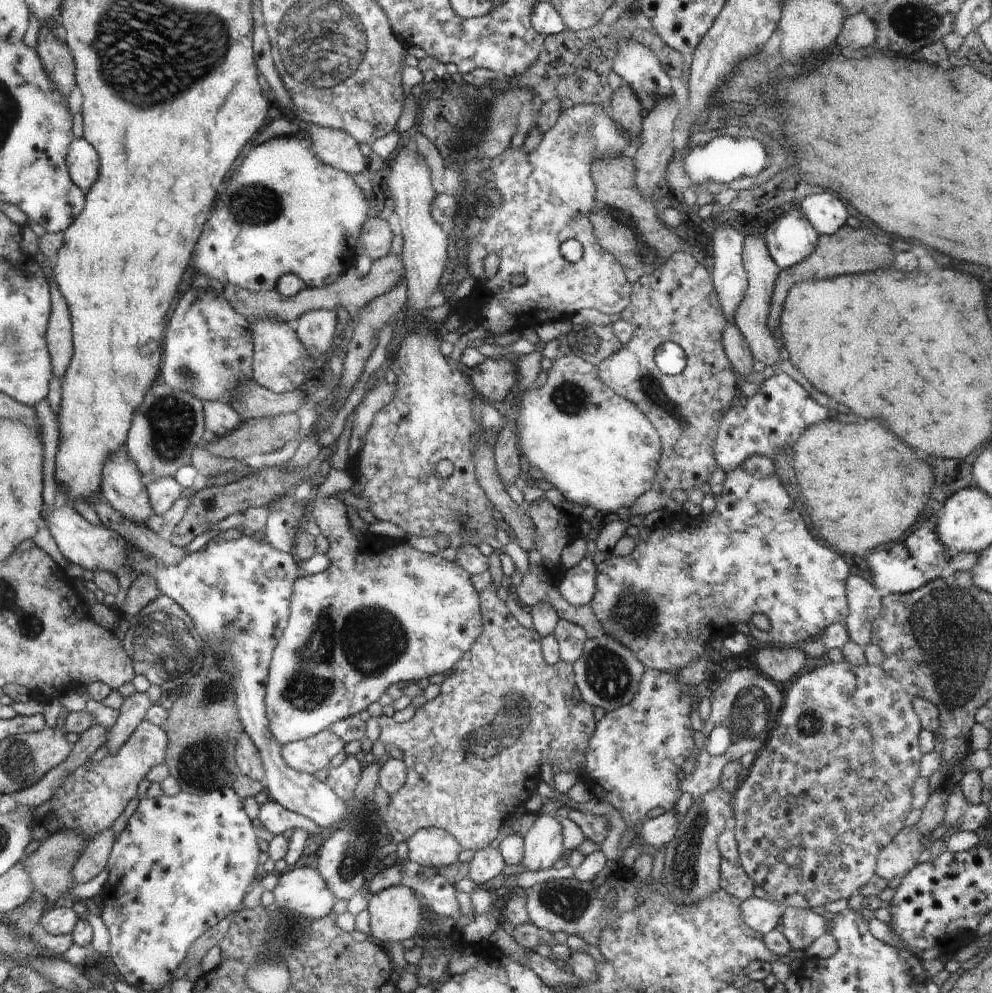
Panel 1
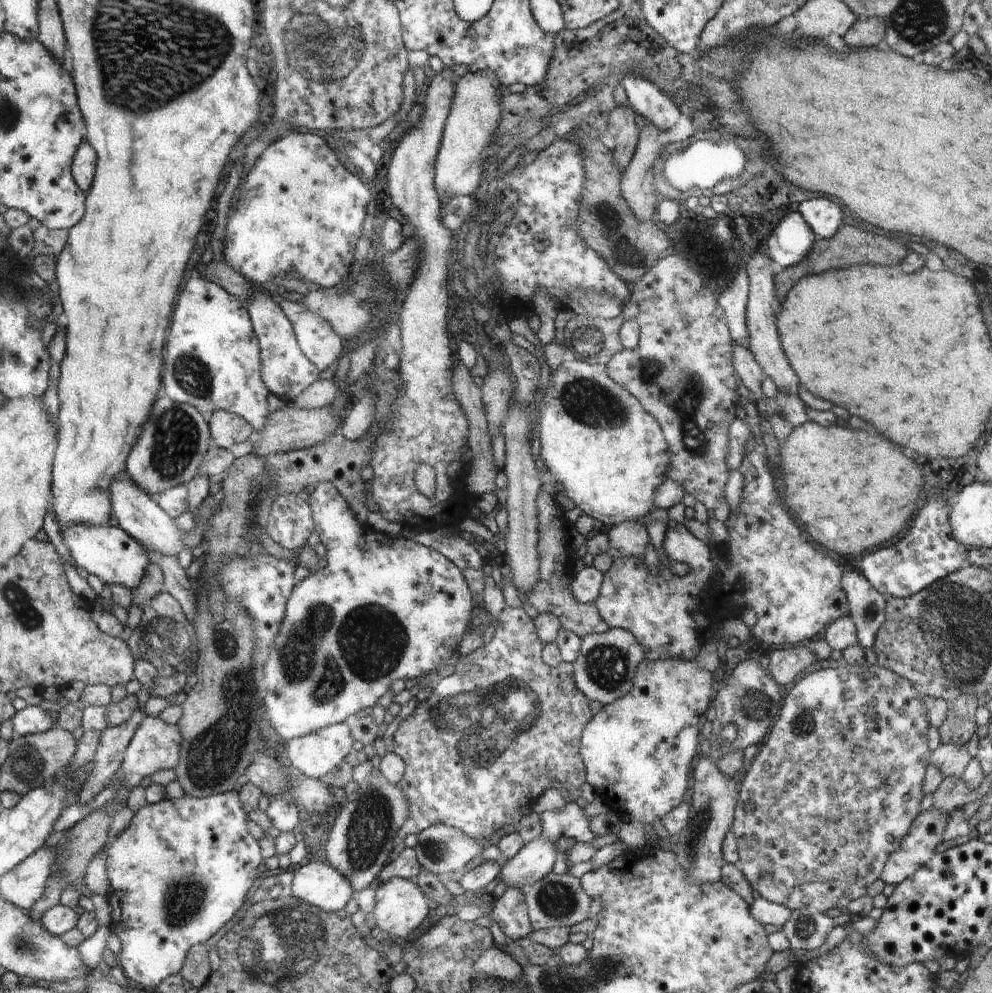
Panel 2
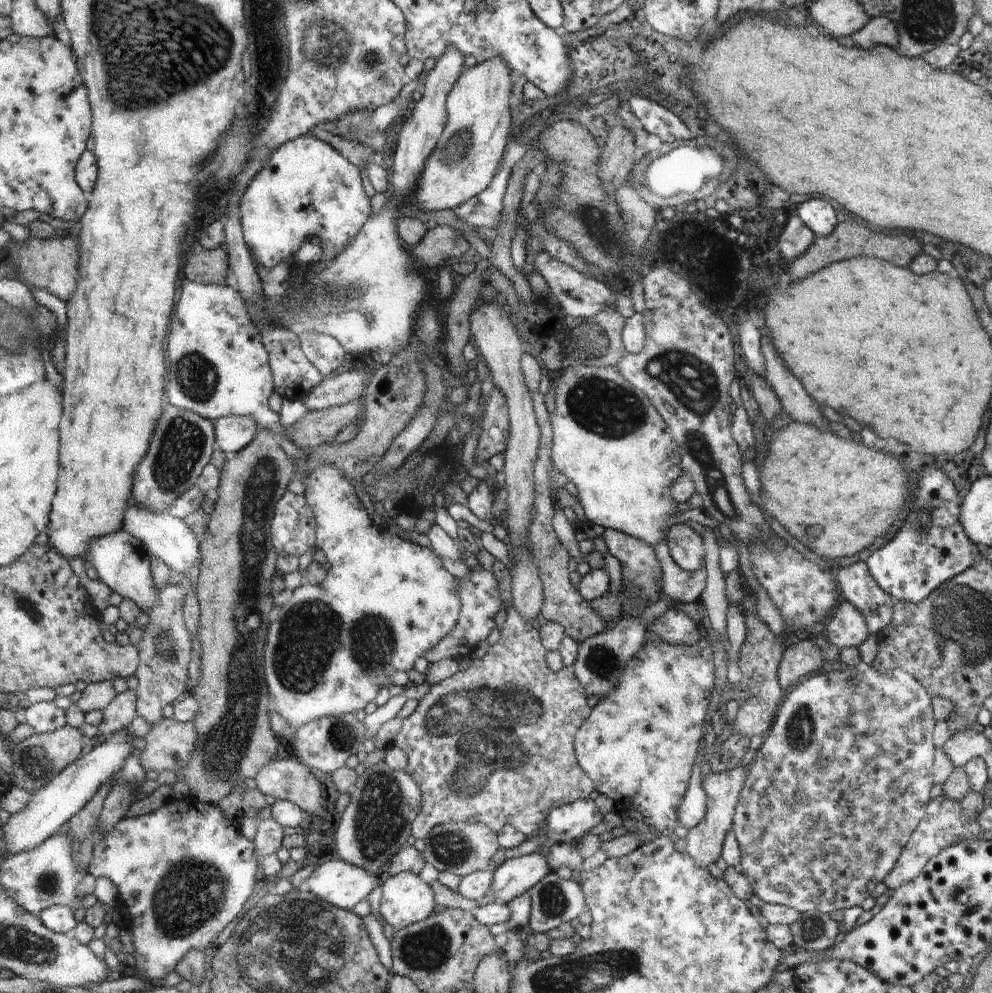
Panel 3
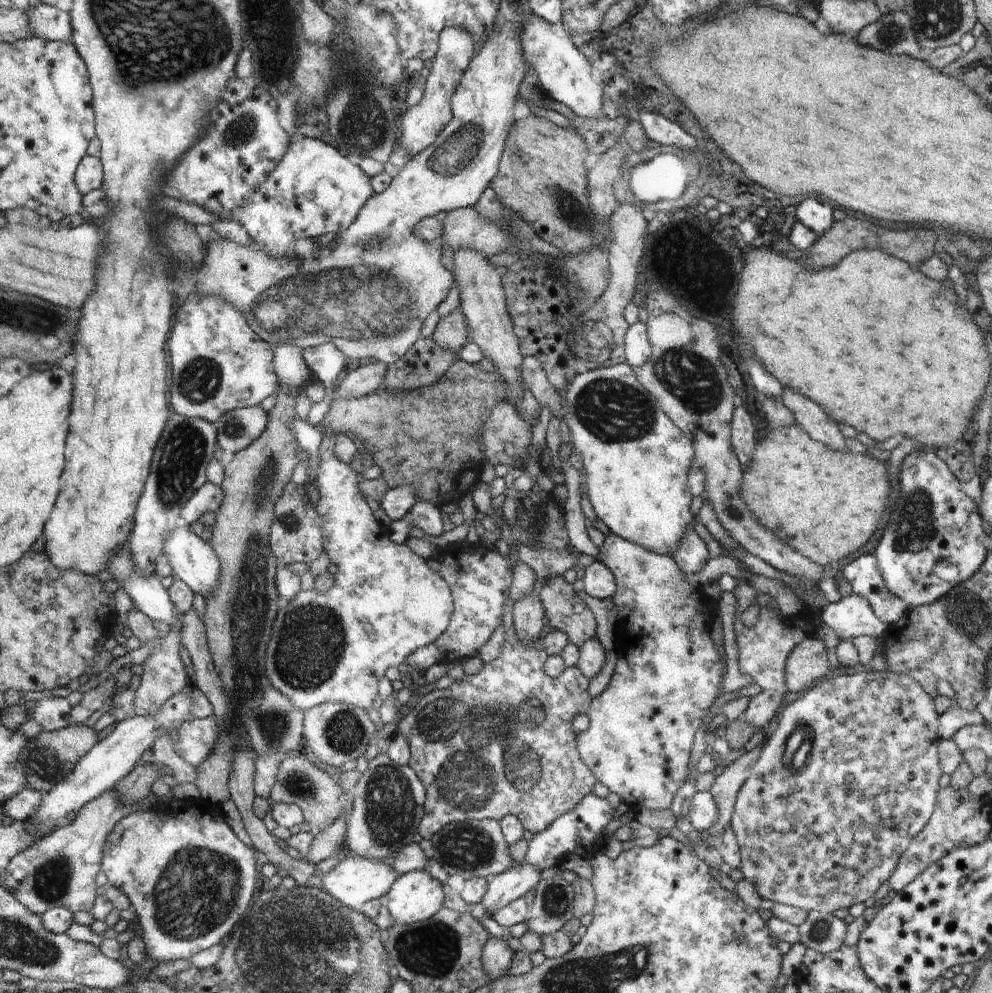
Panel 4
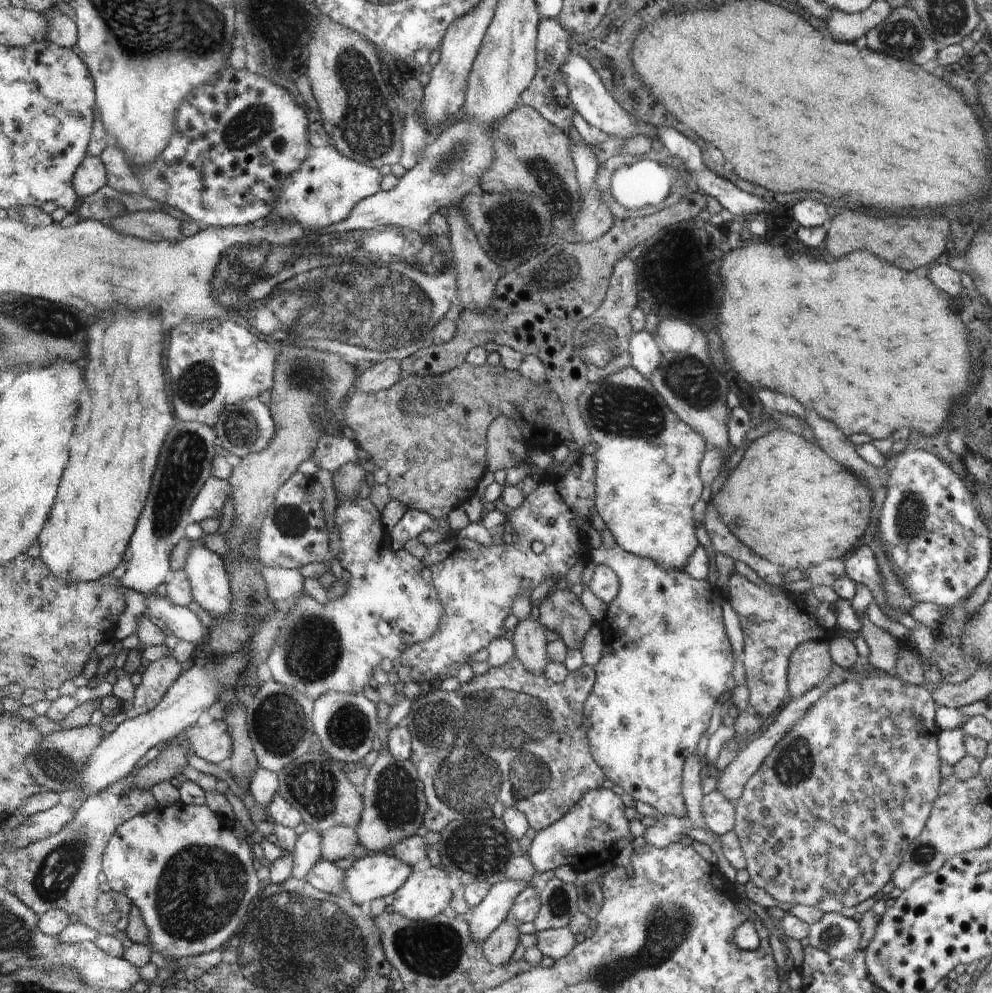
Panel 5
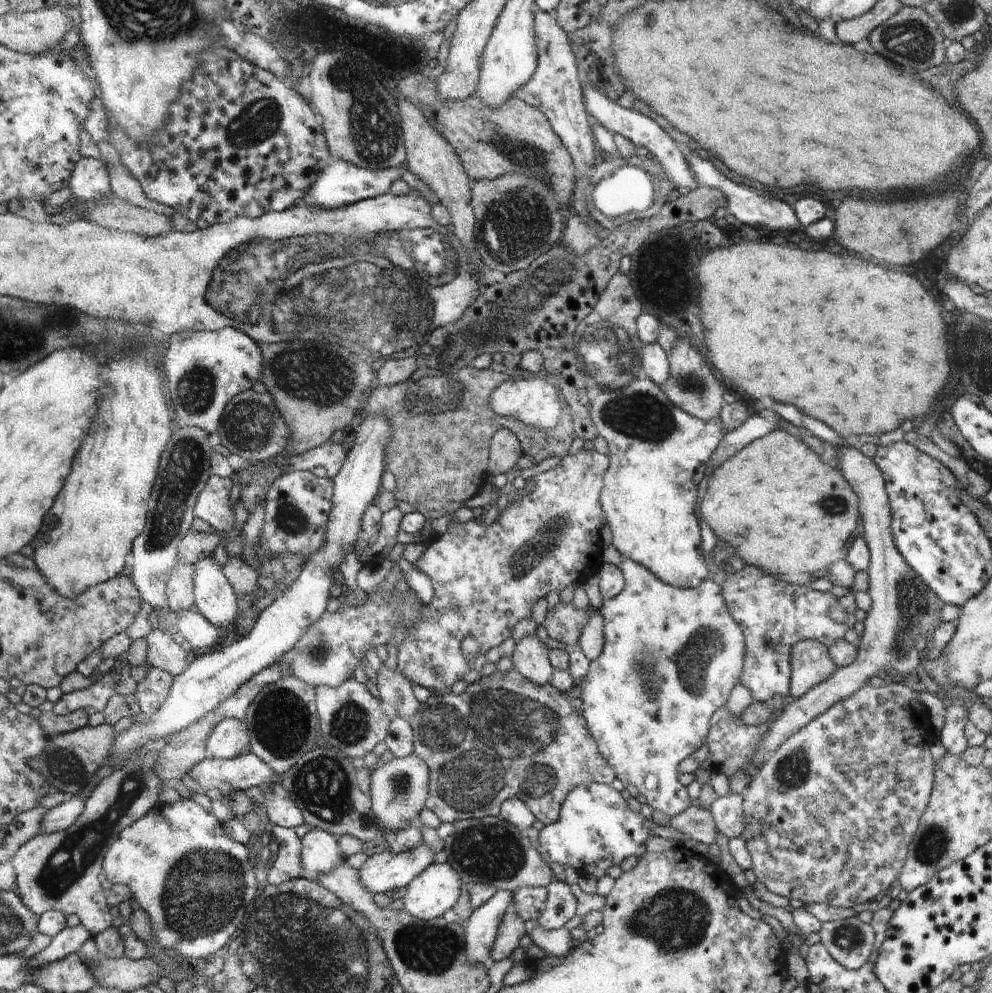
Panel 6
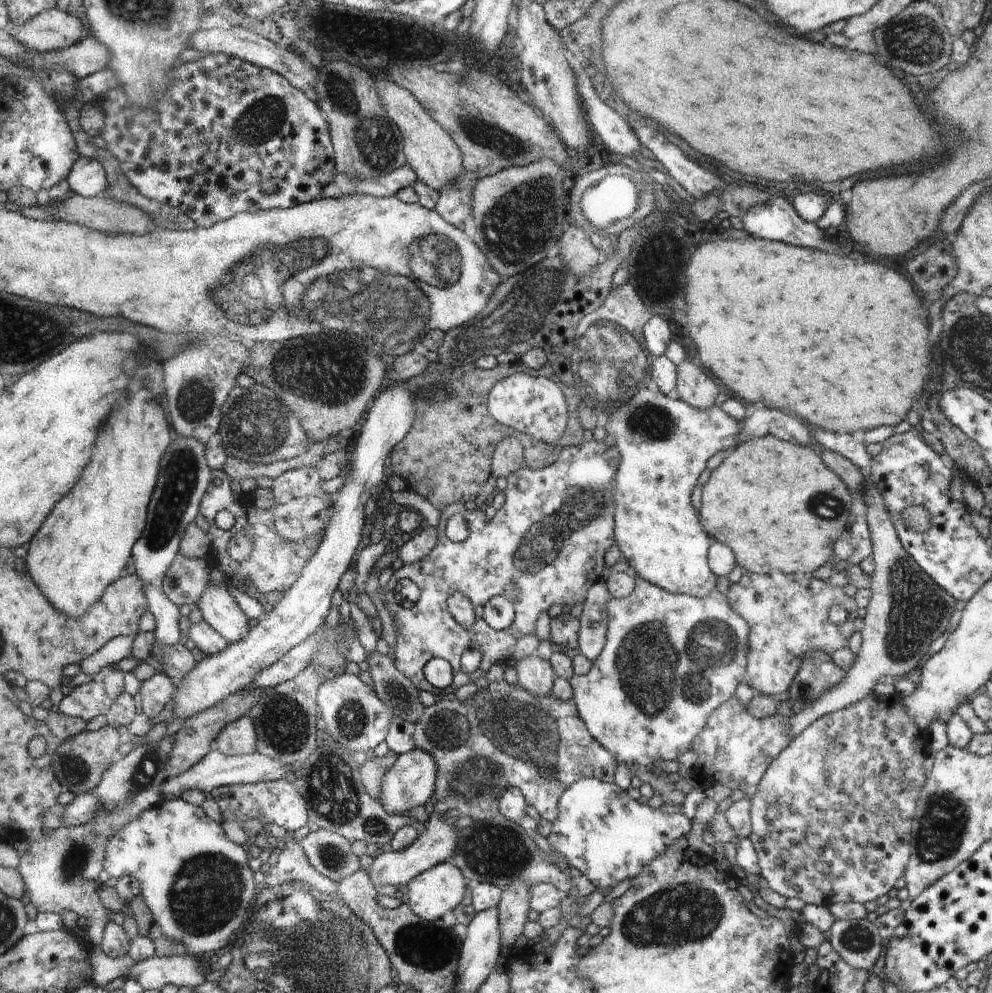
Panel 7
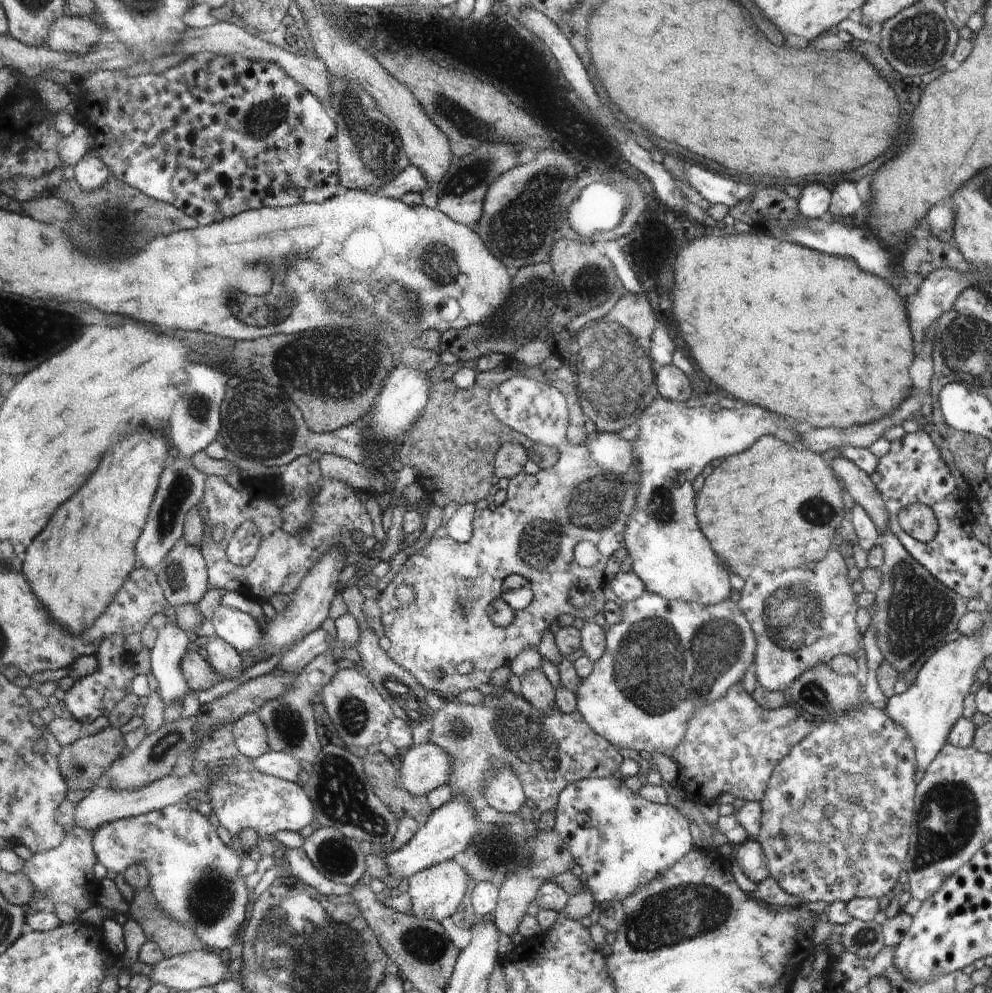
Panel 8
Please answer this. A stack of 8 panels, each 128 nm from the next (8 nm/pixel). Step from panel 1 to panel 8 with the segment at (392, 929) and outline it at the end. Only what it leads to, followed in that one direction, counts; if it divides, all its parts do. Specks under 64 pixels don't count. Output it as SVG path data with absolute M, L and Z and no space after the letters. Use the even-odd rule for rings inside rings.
M454 859L417 872L416 875L409 878L408 882L407 892L411 898L413 915L439 922L442 921L442 918L452 916L458 910L458 906L466 894L466 888L468 888L468 876L462 872L462 868L454 862Z

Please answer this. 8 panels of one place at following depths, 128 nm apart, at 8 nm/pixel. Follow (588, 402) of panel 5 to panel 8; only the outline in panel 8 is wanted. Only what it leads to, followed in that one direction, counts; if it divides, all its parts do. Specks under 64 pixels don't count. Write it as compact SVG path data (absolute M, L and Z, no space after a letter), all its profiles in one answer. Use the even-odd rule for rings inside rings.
M661 396L650 404L642 416L638 418L638 436L632 443L632 466L636 470L636 504L634 512L630 514L624 536L626 536L626 550L628 560L632 565L633 572L641 577L648 592L653 592L666 598L666 600L677 600L678 602L693 602L710 606L728 600L731 594L730 582L728 582L728 570L721 563L717 553L714 552L710 541L705 533L700 532L696 520L697 508L694 508L694 490L692 488L694 478L698 476L706 464L718 458L728 458L732 455L744 452L753 446L761 436L772 435L778 440L801 446L795 426L791 420L781 417L776 413L747 402L736 400L734 408L723 409L719 404L704 405L690 408L685 403L670 402Z

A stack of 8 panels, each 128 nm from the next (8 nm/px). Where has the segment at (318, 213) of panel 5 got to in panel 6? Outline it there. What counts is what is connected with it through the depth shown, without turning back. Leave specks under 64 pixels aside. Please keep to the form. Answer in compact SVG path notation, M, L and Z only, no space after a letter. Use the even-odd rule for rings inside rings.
M331 160L326 168L320 170L318 178L312 182L312 186L306 192L301 204L312 206L312 208L320 208L320 210L336 210L336 208L342 208L346 204L385 195L390 193L392 182L402 178L402 172L404 172L404 169L398 167L364 170L364 168L358 168L358 166L342 162L342 160Z

